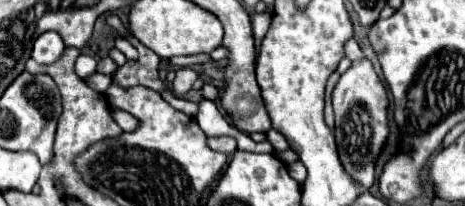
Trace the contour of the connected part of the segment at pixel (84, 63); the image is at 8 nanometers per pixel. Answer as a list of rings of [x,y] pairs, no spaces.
[[[82,54],[82,56],[76,60],[76,74],[82,79],[95,73],[96,67],[97,61],[94,60],[94,58],[90,58],[90,56],[84,56],[84,54]]]

